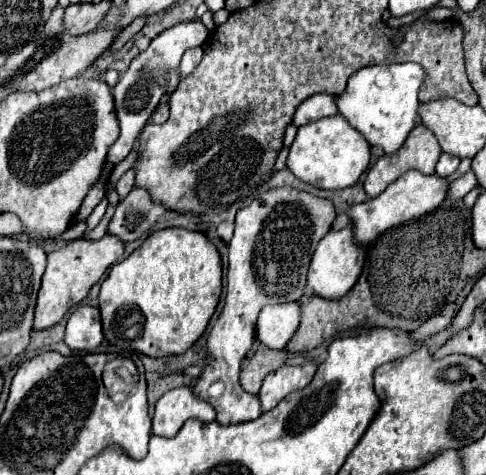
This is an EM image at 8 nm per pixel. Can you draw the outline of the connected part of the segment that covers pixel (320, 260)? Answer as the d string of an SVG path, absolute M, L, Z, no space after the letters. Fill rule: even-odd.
M346 227L340 231L330 231L318 243L318 247L312 255L306 287L310 293L320 295L324 299L342 299L352 289L352 285L358 281L362 265L364 265L364 247L354 243L352 227Z

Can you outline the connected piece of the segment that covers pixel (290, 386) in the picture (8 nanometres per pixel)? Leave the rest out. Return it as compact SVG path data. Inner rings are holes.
M308 361L302 367L294 367L294 365L284 365L278 371L270 373L264 383L262 389L258 393L260 405L262 405L262 413L274 409L284 397L288 397L288 393L300 391L304 389L312 377L316 373L316 363Z

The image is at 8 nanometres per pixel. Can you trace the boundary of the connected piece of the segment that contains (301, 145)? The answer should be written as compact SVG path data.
M342 115L312 121L298 129L290 147L288 169L304 183L318 189L346 189L352 187L370 165L370 143L356 129L348 127Z

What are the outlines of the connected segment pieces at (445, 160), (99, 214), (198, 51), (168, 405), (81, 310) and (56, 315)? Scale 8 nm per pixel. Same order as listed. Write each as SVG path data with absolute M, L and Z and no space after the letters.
M442 153L442 155L440 155L440 161L438 161L438 165L436 165L436 173L442 175L442 177L450 177L450 175L454 175L454 171L458 169L458 165L460 165L460 159L458 159L458 157L448 155L448 153Z
M105 195L103 200L97 205L97 207L93 210L91 215L86 220L87 228L85 230L85 233L93 230L98 225L107 210L108 204L109 202L107 196Z
M202 46L191 48L183 54L179 65L180 80L188 76L195 69L203 55L204 50Z
M178 387L158 399L152 417L152 433L158 437L174 437L188 419L210 423L214 417L212 405L196 399L190 387Z
M82 305L78 307L68 323L66 323L66 335L64 343L72 351L94 351L102 343L102 323L100 323L100 311L96 307Z
M108 233L100 241L76 239L64 245L62 249L48 253L48 267L44 271L42 287L38 291L38 301L36 301L34 331L44 331L48 327L54 327L70 311L70 307L76 307L88 295L90 287L102 279L102 275L122 257L122 253L124 253L124 243Z

